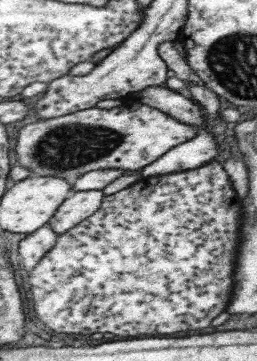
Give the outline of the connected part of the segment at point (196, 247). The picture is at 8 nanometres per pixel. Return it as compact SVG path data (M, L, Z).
M216 160L192 168L192 170L182 170L182 172L172 172L172 174L160 174L160 176L150 176L150 178L140 178L138 182L130 184L128 188L104 196L100 208L86 218L84 222L76 224L68 232L60 234L54 242L54 246L40 258L40 262L28 272L26 278L26 290L30 290L32 304L34 304L34 314L54 332L60 334L116 334L116 336L164 336L164 334L176 334L176 332L186 332L186 330L198 330L210 324L214 316L218 316L230 296L232 290L232 262L234 262L234 250L236 250L236 234L238 234L238 218L240 218L240 196L232 188L232 182L224 170L224 166Z

